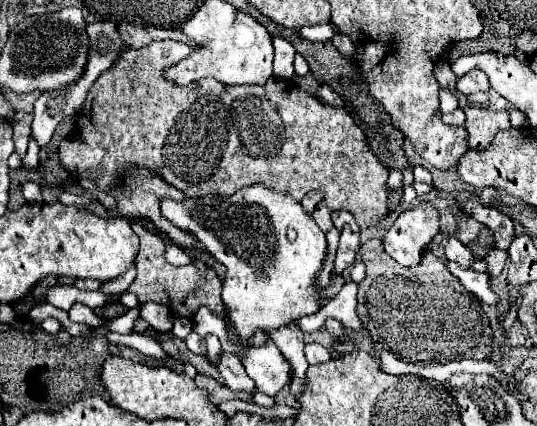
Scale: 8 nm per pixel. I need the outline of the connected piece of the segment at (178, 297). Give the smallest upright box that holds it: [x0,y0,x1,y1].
[129,222,227,318]

